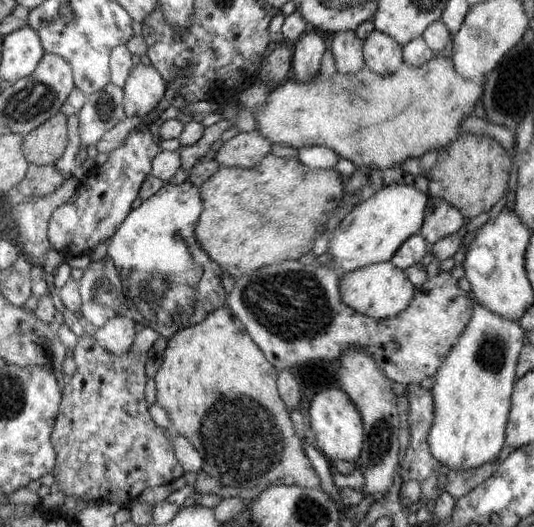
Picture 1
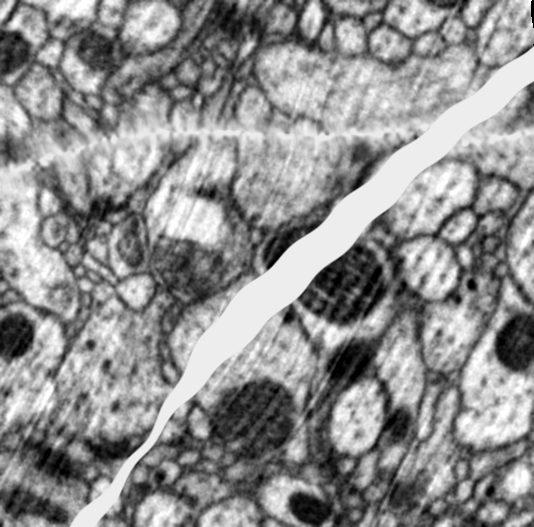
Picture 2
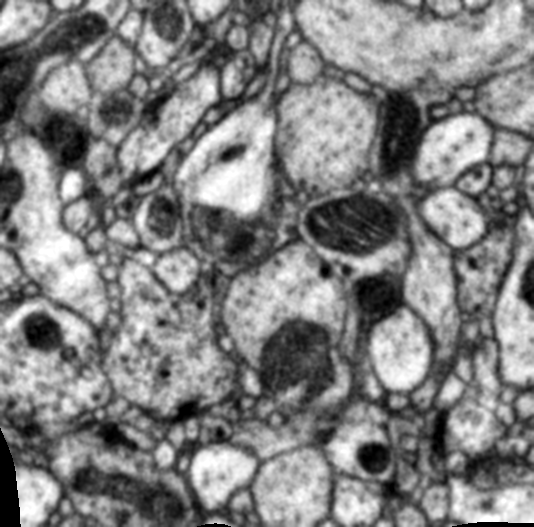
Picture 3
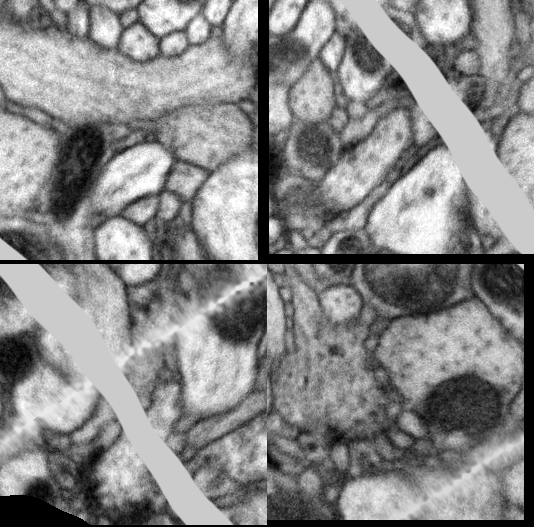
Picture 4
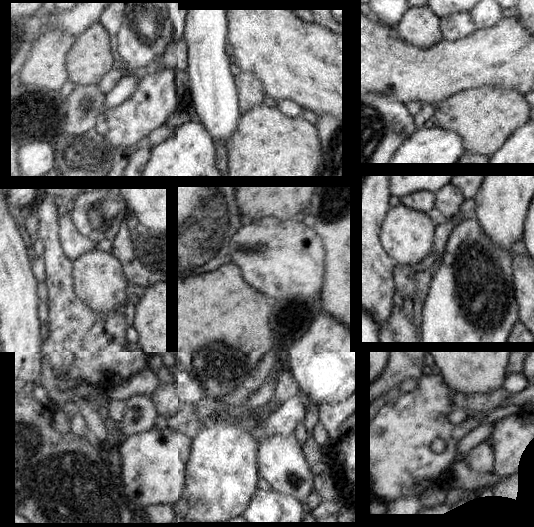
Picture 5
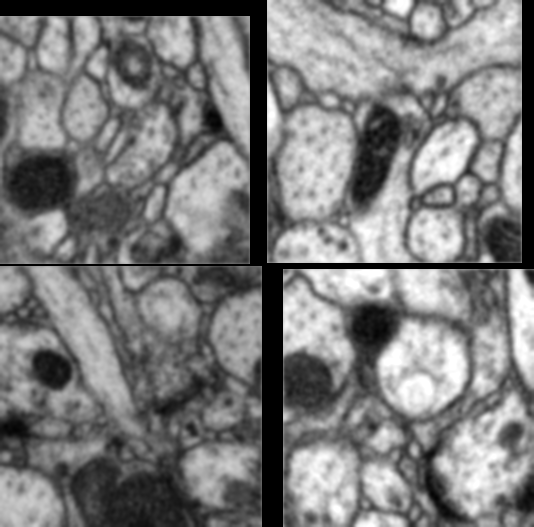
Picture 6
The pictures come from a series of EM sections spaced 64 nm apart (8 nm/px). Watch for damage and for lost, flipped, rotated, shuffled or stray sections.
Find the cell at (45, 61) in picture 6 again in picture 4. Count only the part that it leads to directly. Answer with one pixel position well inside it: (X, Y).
(291, 1)

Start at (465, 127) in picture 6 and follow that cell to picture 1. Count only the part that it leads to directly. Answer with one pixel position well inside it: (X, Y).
(373, 233)

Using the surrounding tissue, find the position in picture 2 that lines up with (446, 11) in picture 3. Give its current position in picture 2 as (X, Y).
(393, 55)

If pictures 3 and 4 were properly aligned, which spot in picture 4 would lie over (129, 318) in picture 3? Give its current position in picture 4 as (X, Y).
(297, 335)

